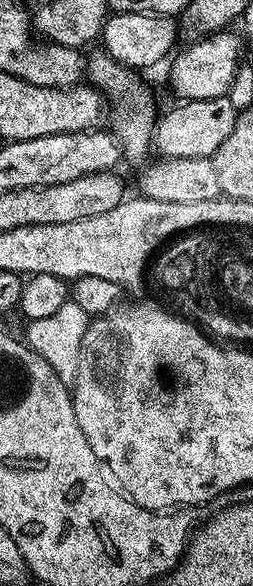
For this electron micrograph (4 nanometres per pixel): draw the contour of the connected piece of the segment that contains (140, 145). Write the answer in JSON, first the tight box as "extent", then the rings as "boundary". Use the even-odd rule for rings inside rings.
{"extent":[85,52,157,158],"boundary":[[[98,52],[92,58],[88,57],[85,62],[85,74],[90,85],[98,90],[100,95],[108,103],[116,106],[115,127],[113,133],[119,140],[120,151],[131,158],[143,158],[153,146],[153,135],[157,121],[157,110],[151,103],[151,96],[146,88],[139,83],[139,78],[134,69],[121,65],[113,60],[106,52]],[[111,101],[111,102],[110,102]]]}

